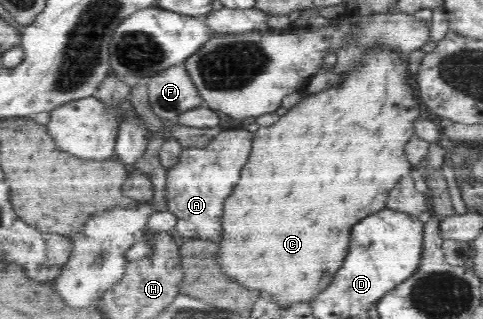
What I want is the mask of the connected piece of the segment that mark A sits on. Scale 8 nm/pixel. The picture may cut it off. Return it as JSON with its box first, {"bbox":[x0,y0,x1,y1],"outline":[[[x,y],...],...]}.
{"bbox":[166,126,254,247],"outline":[[[242,126],[225,128],[205,147],[184,148],[179,160],[166,169],[166,210],[177,217],[177,223],[169,233],[178,247],[179,244],[183,244],[185,238],[201,238],[219,245],[223,238],[223,230],[221,230],[223,228],[223,223],[221,223],[223,204],[229,198],[235,184],[239,182],[241,170],[248,158],[247,154],[253,146],[253,139],[254,133],[243,129]]]}

